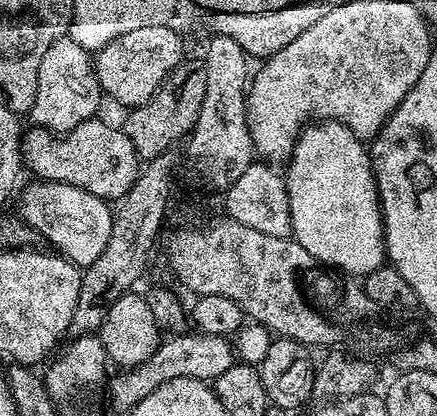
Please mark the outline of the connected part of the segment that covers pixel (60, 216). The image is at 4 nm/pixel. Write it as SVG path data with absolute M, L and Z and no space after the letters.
M43 180L33 183L24 190L24 221L38 231L45 243L50 242L55 251L76 267L85 268L94 264L110 241L113 207L105 199L90 196L90 192L82 192L82 188L74 188L70 184Z

